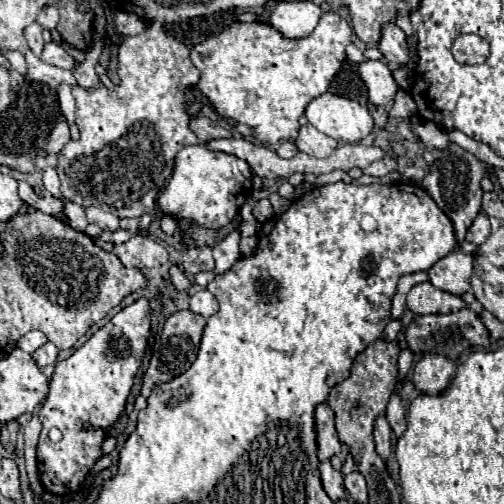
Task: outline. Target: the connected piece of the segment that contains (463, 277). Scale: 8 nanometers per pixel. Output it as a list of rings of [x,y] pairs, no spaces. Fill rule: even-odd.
[[[460,250],[450,252],[448,256],[440,258],[430,270],[428,278],[434,288],[440,288],[450,294],[462,296],[470,290],[470,276],[472,276],[472,254],[464,254]]]

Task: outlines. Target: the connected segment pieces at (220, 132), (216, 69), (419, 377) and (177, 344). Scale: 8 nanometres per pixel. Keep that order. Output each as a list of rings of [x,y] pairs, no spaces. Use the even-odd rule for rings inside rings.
[[[192,118],[190,128],[192,128],[192,132],[194,132],[204,144],[208,144],[208,140],[230,138],[230,136],[232,136],[232,132],[228,132],[226,128],[214,124],[210,118]]]
[[[324,12],[316,30],[302,40],[288,40],[268,24],[234,22],[218,36],[212,36],[202,44],[196,44],[192,48],[190,58],[194,66],[200,70],[200,92],[212,102],[220,116],[248,124],[254,130],[256,140],[260,140],[262,144],[278,144],[282,140],[294,140],[298,136],[298,118],[304,114],[308,102],[324,94],[330,88],[334,76],[342,70],[350,38],[350,24],[334,12]]]
[[[426,354],[414,366],[414,386],[424,394],[440,394],[456,374],[456,364],[442,354]]]
[[[180,310],[180,312],[174,312],[166,324],[164,324],[164,330],[160,334],[160,338],[154,342],[152,346],[152,358],[150,358],[150,366],[142,378],[142,390],[140,394],[144,398],[150,396],[150,390],[158,384],[164,384],[164,382],[170,382],[172,378],[180,376],[182,372],[186,372],[192,362],[196,360],[196,354],[198,354],[198,348],[200,348],[200,338],[202,338],[202,332],[206,328],[206,318],[200,316],[200,314],[194,314],[190,310]]]

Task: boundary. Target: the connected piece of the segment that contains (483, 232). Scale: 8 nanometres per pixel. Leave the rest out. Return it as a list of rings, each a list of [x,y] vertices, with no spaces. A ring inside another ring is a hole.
[[[480,212],[476,216],[476,220],[472,222],[472,226],[468,228],[466,240],[480,244],[480,242],[484,242],[488,238],[488,234],[490,234],[490,220],[488,220],[488,216],[484,212]]]

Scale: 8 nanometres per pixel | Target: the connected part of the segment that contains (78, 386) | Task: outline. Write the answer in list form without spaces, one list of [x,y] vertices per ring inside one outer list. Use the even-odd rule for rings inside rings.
[[[142,296],[134,304],[120,310],[114,318],[110,318],[110,322],[106,326],[102,326],[68,360],[62,360],[62,362],[56,364],[56,370],[54,370],[52,380],[50,380],[50,394],[46,396],[46,400],[42,404],[42,410],[38,412],[42,424],[44,424],[42,432],[40,432],[38,448],[36,448],[36,452],[38,452],[38,472],[40,472],[40,480],[42,480],[44,490],[48,490],[56,496],[66,496],[66,494],[76,492],[80,488],[80,484],[84,482],[84,478],[88,476],[94,462],[102,456],[100,444],[104,440],[104,428],[110,426],[112,422],[116,422],[118,416],[122,414],[126,398],[128,398],[130,388],[134,384],[134,376],[140,368],[144,350],[146,350],[148,332],[142,332],[142,320],[146,320],[148,316],[150,316],[150,300]],[[50,428],[58,428],[62,432],[60,442],[52,442],[48,438]]]

